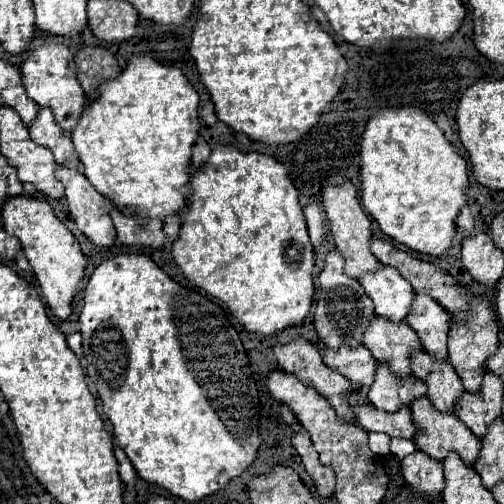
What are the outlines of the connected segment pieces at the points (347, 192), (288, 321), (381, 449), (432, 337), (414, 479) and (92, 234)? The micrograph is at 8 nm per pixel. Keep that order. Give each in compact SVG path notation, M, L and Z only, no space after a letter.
M346 181L342 185L328 185L322 191L322 205L324 211L328 215L330 221L330 231L334 237L334 243L338 247L338 251L344 255L344 273L358 279L364 271L374 271L378 267L378 259L370 253L370 237L372 237L372 227L370 227L370 219L366 217L366 213L362 211L360 203L358 203L358 193L356 187Z
M218 143L208 161L192 171L190 189L190 211L184 213L180 235L172 243L172 257L184 275L210 297L224 301L228 311L252 333L274 335L288 325L302 323L310 311L314 295L314 249L298 203L298 191L292 185L286 167L270 155L256 151L244 153L234 145Z
M370 433L370 449L376 455L388 455L390 453L390 437L382 433Z
M414 295L414 307L406 317L406 323L418 333L424 349L432 353L436 359L446 359L446 337L450 313L434 299L426 295Z
M414 451L406 455L402 461L402 475L406 483L414 487L416 493L438 495L444 489L444 475L442 475L442 461L430 459L430 455L422 451Z
M56 165L56 177L62 181L66 189L66 199L70 207L70 215L76 221L78 229L100 247L110 247L114 243L116 231L110 219L112 203L100 195L92 183L78 169L68 169Z

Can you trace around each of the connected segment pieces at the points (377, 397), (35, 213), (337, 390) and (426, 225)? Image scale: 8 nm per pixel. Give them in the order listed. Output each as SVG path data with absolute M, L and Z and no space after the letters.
M388 363L376 365L374 383L368 387L368 401L380 411L396 411L398 407L408 405L410 397L414 401L422 395L426 395L426 385L418 381L418 377L396 377Z
M8 197L2 205L2 219L4 229L8 235L14 235L20 239L24 255L40 283L42 297L50 305L52 313L58 319L66 319L72 311L72 299L78 291L80 279L84 277L86 269L86 257L80 251L80 245L76 237L70 233L70 229L54 215L52 205L44 197Z
M296 337L296 339L292 339L292 341L286 343L286 345L274 345L272 351L274 351L276 359L278 359L280 369L284 369L284 371L288 371L288 373L294 373L302 383L314 385L314 389L318 389L318 393L326 395L326 399L332 403L332 407L336 409L336 413L338 413L340 419L344 419L344 421L356 421L356 419L354 419L354 413L352 413L352 407L348 405L346 399L342 399L342 393L344 393L346 389L350 389L352 383L350 383L346 377L338 375L338 371L334 371L334 369L330 369L330 367L324 365L324 361L322 361L322 357L320 357L316 345L312 345L312 343L310 343L308 339L304 339L304 337Z
M384 107L376 111L364 129L360 143L360 177L362 177L362 203L364 209L378 221L384 235L396 239L408 249L428 255L444 255L452 245L456 215L466 203L468 165L462 155L444 137L440 127L420 107Z

